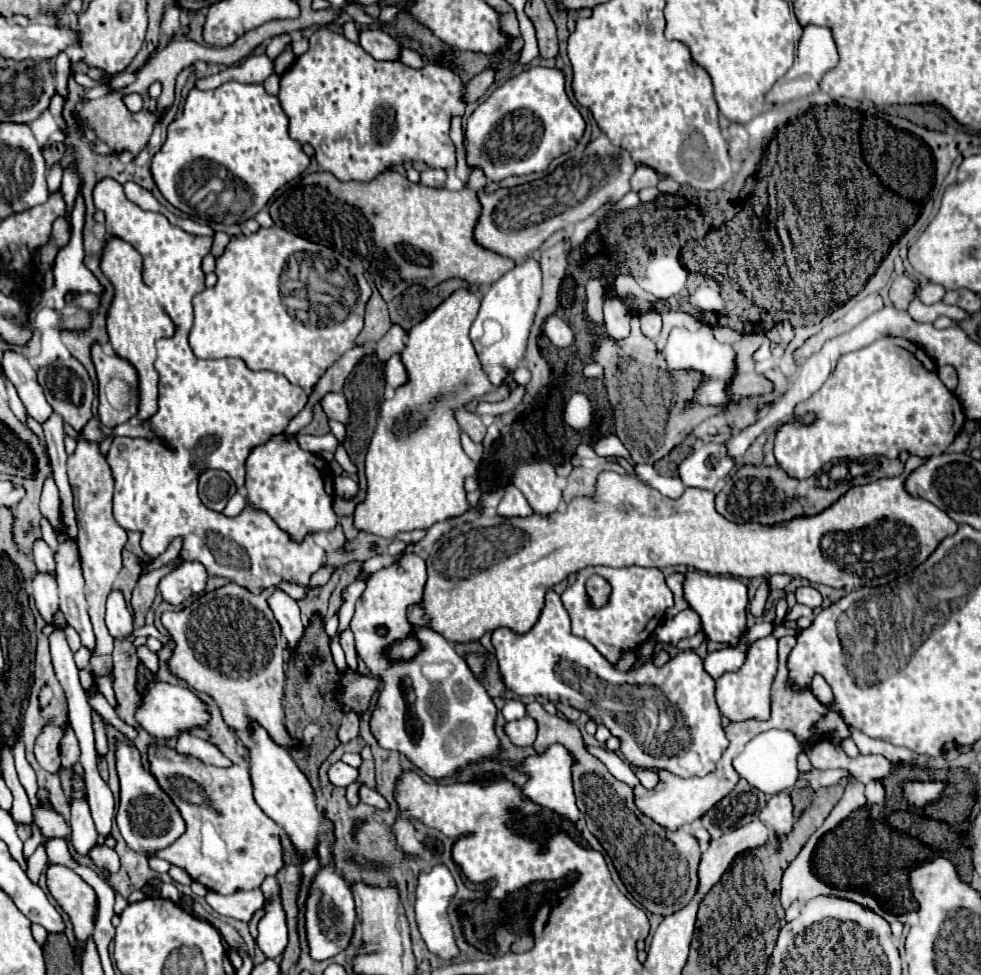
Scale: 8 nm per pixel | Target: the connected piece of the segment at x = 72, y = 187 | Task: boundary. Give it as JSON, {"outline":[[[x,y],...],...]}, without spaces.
{"outline":[[[73,165],[63,171],[61,189],[63,189],[63,195],[65,195],[67,209],[71,211],[71,209],[73,209],[73,203],[75,203],[75,195],[77,195],[77,191],[79,191],[79,175],[77,175],[77,171],[75,171]]]}

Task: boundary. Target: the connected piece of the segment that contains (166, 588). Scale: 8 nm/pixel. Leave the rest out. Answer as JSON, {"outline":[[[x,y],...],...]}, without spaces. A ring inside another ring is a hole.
{"outline":[[[185,561],[173,573],[165,575],[159,583],[163,599],[171,605],[181,605],[193,595],[201,595],[207,587],[209,573],[199,561]]]}

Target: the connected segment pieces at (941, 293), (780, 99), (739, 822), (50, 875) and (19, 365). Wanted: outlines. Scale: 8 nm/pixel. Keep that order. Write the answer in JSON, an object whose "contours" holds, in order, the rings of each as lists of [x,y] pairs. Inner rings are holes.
{"contours":[[[[928,283],[923,286],[919,298],[922,303],[926,305],[931,305],[942,301],[945,296],[946,290],[941,285]]],[[[813,25],[805,27],[801,43],[797,47],[797,55],[795,55],[793,67],[767,93],[767,101],[775,103],[775,105],[785,105],[785,103],[789,103],[793,99],[799,99],[799,97],[805,97],[805,95],[811,95],[811,93],[819,91],[819,79],[829,69],[833,69],[837,65],[837,61],[839,61],[839,55],[837,55],[837,47],[835,47],[831,31],[825,29],[825,27],[813,27]]],[[[739,779],[735,789],[723,797],[707,815],[701,817],[701,825],[709,831],[713,839],[727,831],[743,827],[757,819],[759,809],[765,807],[765,795],[751,787],[745,779]]],[[[51,865],[47,869],[47,881],[51,895],[69,915],[77,939],[85,941],[93,933],[97,917],[97,895],[93,887],[63,865]]],[[[5,351],[3,373],[15,385],[29,417],[33,417],[37,423],[45,423],[53,415],[53,409],[43,395],[43,387],[39,387],[37,371],[29,365],[27,357],[15,351]]]]}

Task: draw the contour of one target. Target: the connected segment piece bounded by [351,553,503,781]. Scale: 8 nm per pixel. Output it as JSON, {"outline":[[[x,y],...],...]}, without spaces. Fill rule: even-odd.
{"outline":[[[407,553],[397,563],[393,563],[391,567],[385,567],[385,569],[373,573],[367,579],[367,589],[363,591],[363,595],[355,603],[355,615],[351,619],[351,631],[355,635],[359,657],[367,665],[369,673],[379,677],[383,683],[383,689],[379,689],[377,703],[371,711],[369,727],[371,727],[373,737],[377,739],[379,747],[399,751],[419,771],[423,771],[425,775],[439,781],[439,779],[455,777],[455,775],[463,773],[463,769],[467,769],[469,765],[477,765],[481,761],[501,761],[503,747],[501,747],[501,741],[495,733],[497,707],[495,707],[493,699],[489,697],[489,693],[485,691],[485,687],[479,681],[475,681],[465,659],[455,653],[453,643],[449,643],[443,635],[439,635],[437,631],[433,631],[429,627],[413,627],[407,619],[407,609],[411,605],[419,605],[423,601],[425,581],[427,581],[425,561],[415,553]],[[407,637],[415,637],[419,641],[419,645],[421,645],[419,653],[407,661],[387,659],[387,651],[391,649],[391,645],[395,641],[407,639]],[[429,663],[451,663],[451,675],[447,679],[441,679],[441,681],[429,681],[423,675],[423,667]]]}

